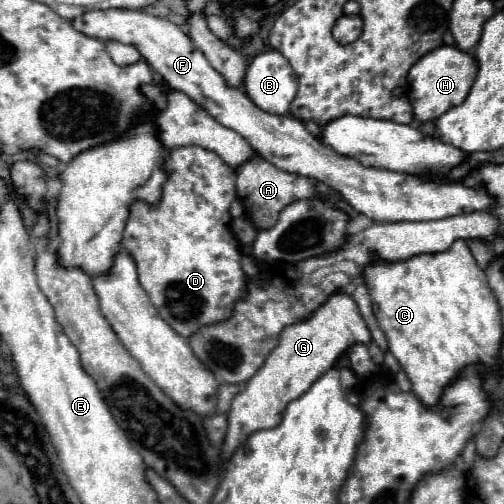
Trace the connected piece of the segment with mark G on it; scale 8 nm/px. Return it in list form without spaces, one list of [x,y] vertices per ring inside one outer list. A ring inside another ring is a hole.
[[[344,290],[332,294],[306,320],[284,328],[278,346],[272,350],[264,366],[256,372],[256,376],[252,376],[252,380],[248,380],[246,388],[232,400],[226,432],[228,444],[224,440],[224,456],[232,456],[232,452],[248,438],[248,434],[262,428],[274,428],[280,422],[286,404],[302,396],[354,344],[370,344],[370,330],[352,294]]]

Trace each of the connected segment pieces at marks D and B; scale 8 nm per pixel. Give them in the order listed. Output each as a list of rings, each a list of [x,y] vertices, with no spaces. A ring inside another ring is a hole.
[[[174,148],[166,154],[166,160],[164,160],[164,166],[162,170],[166,172],[166,182],[162,186],[162,198],[156,202],[156,204],[148,204],[144,200],[134,200],[132,206],[130,206],[130,216],[128,216],[128,222],[126,222],[126,228],[124,228],[124,238],[122,238],[122,248],[134,256],[136,260],[136,266],[138,266],[138,278],[140,278],[140,284],[142,288],[148,292],[152,304],[156,306],[156,310],[160,312],[160,316],[180,334],[180,336],[190,336],[192,332],[196,332],[200,326],[204,324],[212,324],[212,322],[220,322],[224,318],[230,316],[232,312],[232,306],[234,302],[238,302],[244,292],[246,292],[246,278],[244,278],[244,272],[240,268],[240,244],[238,240],[232,236],[232,230],[230,230],[230,204],[236,200],[236,172],[226,166],[222,162],[222,158],[206,148]]]
[[[268,50],[250,62],[244,86],[250,100],[264,112],[288,114],[298,90],[298,80],[288,60],[284,60],[280,52]]]

